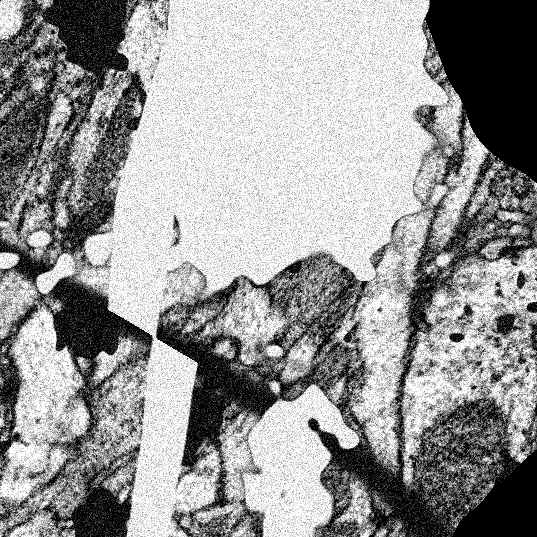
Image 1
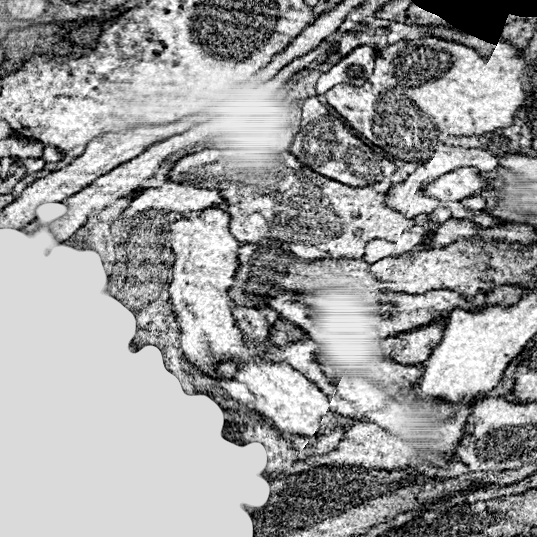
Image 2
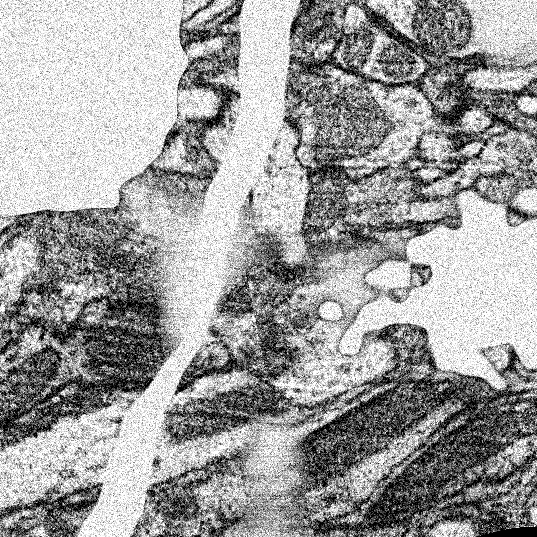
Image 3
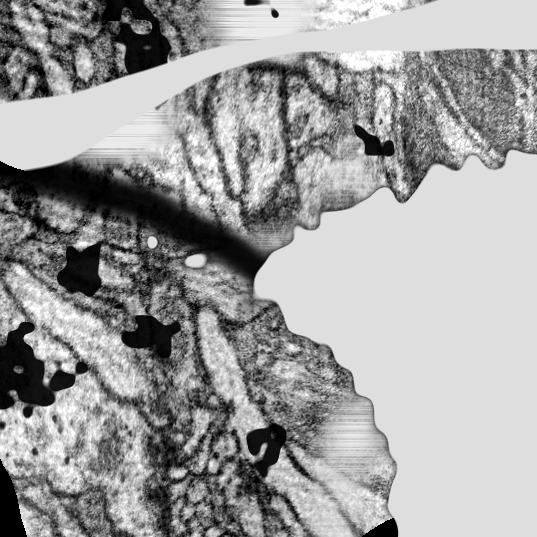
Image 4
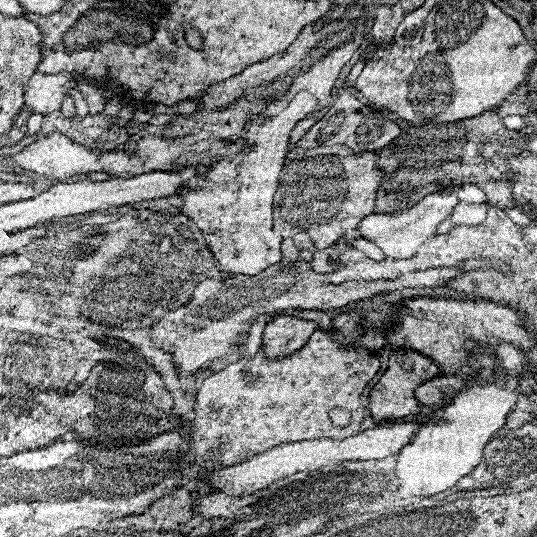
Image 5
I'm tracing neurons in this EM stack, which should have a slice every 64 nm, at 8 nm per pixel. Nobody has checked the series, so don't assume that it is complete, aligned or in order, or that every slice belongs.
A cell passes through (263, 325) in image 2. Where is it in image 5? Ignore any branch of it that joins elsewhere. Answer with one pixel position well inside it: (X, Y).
(285, 334)

